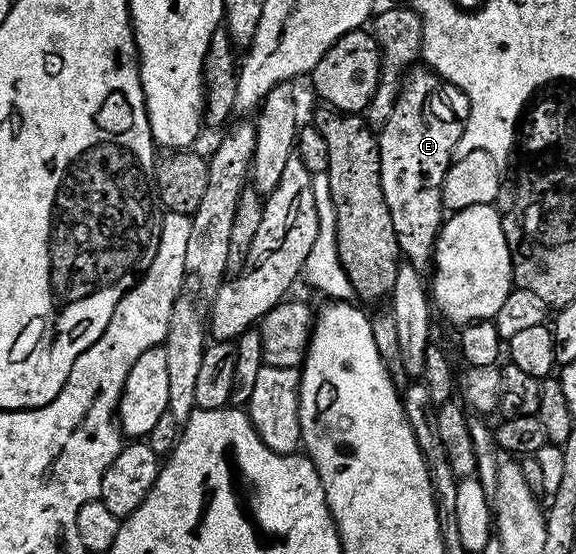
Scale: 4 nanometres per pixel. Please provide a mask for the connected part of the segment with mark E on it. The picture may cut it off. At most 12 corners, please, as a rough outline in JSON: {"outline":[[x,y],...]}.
{"outline":[[414,69],[379,134],[404,261],[435,265],[463,133],[443,83]]}

